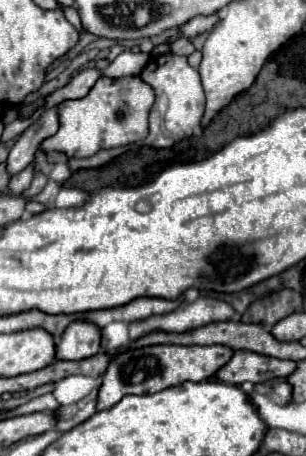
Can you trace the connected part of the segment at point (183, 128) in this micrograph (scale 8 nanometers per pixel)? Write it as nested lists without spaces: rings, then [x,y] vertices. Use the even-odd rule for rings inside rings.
[[[174,53],[156,55],[148,61],[148,65],[142,69],[140,75],[156,91],[156,103],[150,111],[150,131],[144,143],[156,149],[170,149],[174,143],[192,137],[194,131],[200,127],[206,97],[198,71],[190,67],[188,57],[180,57]]]

